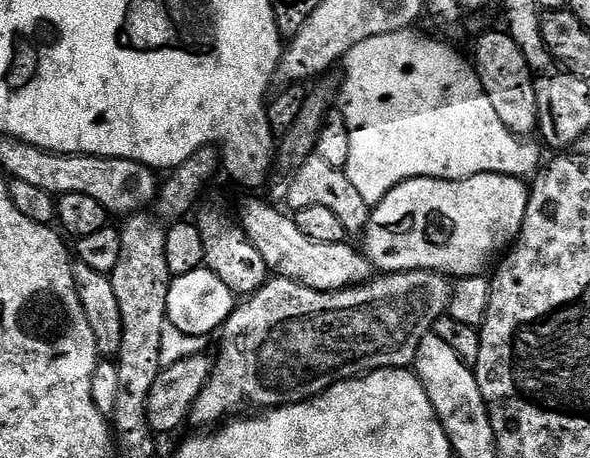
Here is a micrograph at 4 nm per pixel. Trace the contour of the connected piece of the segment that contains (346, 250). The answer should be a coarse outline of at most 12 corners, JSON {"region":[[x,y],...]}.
{"region":[[264,201],[241,224],[275,277],[322,293],[372,280],[351,243],[317,243]]}

